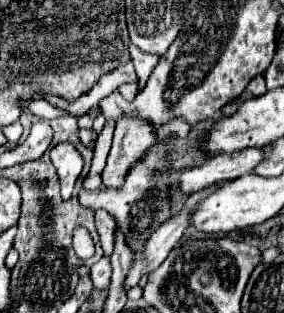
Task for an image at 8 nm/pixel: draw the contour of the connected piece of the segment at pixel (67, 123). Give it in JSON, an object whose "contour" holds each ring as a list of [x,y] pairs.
{"contour":[[[61,117],[61,119],[53,119],[51,125],[53,125],[53,129],[55,129],[55,137],[53,137],[53,139],[65,139],[65,141],[71,141],[71,143],[79,149],[79,153],[81,153],[83,157],[89,157],[89,165],[87,165],[85,171],[83,171],[83,173],[87,173],[89,167],[91,167],[93,151],[87,149],[87,147],[79,141],[79,137],[77,137],[77,121],[75,121],[73,117]]]}

